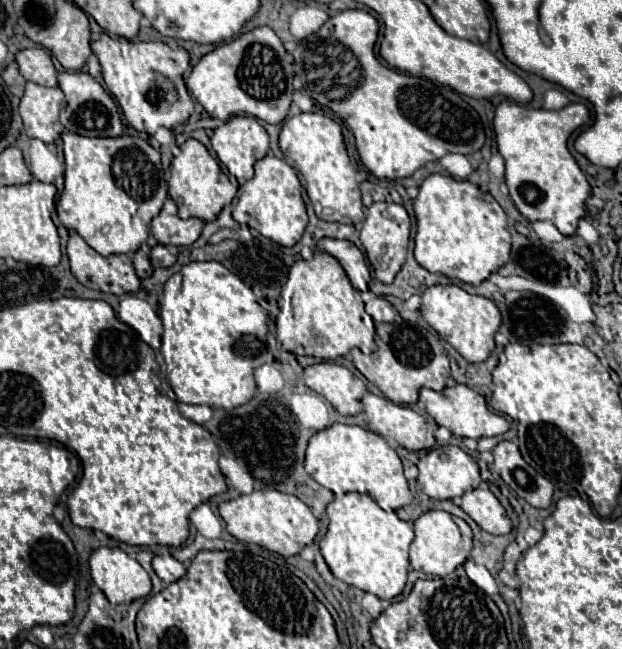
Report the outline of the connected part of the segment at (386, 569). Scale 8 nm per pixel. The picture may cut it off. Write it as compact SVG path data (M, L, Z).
M343 494L327 506L329 528L321 538L321 554L335 578L349 586L371 592L377 598L393 600L405 588L409 571L409 544L413 542L413 524L385 512L367 494Z

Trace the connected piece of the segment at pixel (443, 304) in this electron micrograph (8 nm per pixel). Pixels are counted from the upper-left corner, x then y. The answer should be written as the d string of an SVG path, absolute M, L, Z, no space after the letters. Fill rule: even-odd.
M437 284L423 292L421 314L437 334L447 340L467 362L485 362L495 348L495 332L501 324L499 308L483 296L473 296L455 284Z

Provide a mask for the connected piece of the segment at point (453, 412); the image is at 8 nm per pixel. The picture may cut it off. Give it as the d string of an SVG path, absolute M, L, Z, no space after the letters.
M455 384L451 388L445 388L441 392L436 392L428 388L422 388L419 392L419 400L426 401L427 414L443 428L447 428L453 436L457 438L485 438L485 436L501 436L509 430L507 418L501 414L495 414L487 408L487 402L481 394L471 390L465 384Z

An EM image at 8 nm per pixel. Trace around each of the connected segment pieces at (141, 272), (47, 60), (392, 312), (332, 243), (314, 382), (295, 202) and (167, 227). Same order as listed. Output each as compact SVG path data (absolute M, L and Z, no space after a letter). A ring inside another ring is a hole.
M137 250L133 256L133 268L139 278L149 278L153 274L153 266L149 262L149 256L143 250Z
M45 48L21 50L17 52L15 62L19 64L19 72L25 80L39 86L57 86L57 70L51 62L51 54Z
M371 292L363 294L365 300L365 312L375 320L375 322L393 322L397 316L397 310L393 308L393 304L385 298L379 298Z
M323 238L317 242L317 250L331 254L333 258L337 258L337 262L343 266L343 270L347 272L351 284L365 292L367 290L367 280L369 280L369 270L365 264L365 258L361 254L361 250L349 242L349 240L335 240L335 238Z
M319 362L302 368L303 372L298 373L300 376L296 375L300 377L298 381L306 387L313 388L325 400L329 400L337 412L349 416L361 412L361 398L365 396L367 386L351 370L333 362Z
M267 154L263 160L259 160L255 164L255 176L239 188L233 218L239 224L246 224L261 236L277 242L279 246L295 246L307 226L307 210L295 170L273 154Z
M171 198L165 200L163 210L159 212L159 216L153 218L151 222L151 232L157 238L159 244L173 244L173 246L191 246L203 230L203 220L199 218L189 218L189 220L181 220L177 216L177 206Z

